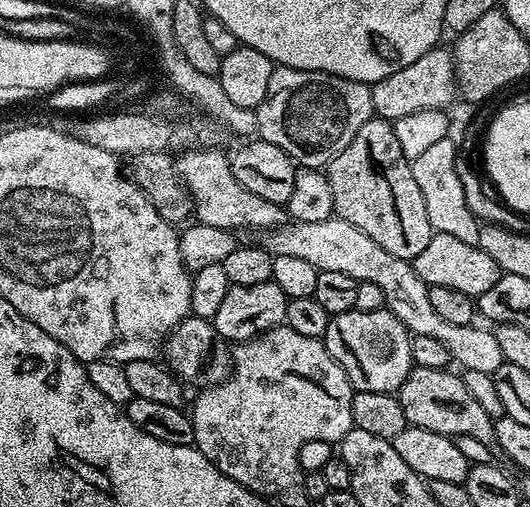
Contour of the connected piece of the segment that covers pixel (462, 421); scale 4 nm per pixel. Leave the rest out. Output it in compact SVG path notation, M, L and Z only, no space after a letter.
M412 367L397 395L401 402L401 410L405 410L405 418L412 428L433 430L437 434L445 434L452 438L478 438L486 444L491 444L495 439L495 420L489 414L485 414L485 409L472 398L469 390L465 390L462 375L454 376L447 368Z

